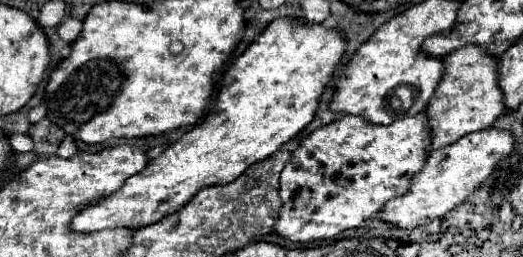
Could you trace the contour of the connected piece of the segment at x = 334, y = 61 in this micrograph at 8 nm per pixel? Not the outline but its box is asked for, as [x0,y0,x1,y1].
[71,18,347,232]

